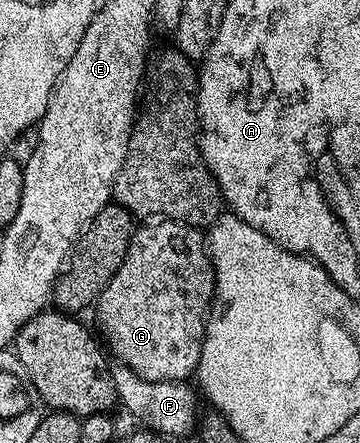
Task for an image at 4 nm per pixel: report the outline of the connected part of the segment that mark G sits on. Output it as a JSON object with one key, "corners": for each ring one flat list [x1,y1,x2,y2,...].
{"corners":[[154,219,149,223,142,223,134,230,134,234,130,236,128,243,128,251,124,255,124,263,120,263,120,267,116,271,116,275,112,275,112,279,108,283,108,287,104,287,104,291,99,295,96,302,96,310,98,309,98,321,102,324,101,336,106,336,105,344,110,344,109,352,118,356,117,360,121,364,127,365,132,371,136,371,138,375,148,379,149,381,186,381,195,376,198,368,198,360,202,354,202,340,208,336,206,328,206,318,210,315,210,303,214,299,214,266,210,264,210,254,208,252,207,242,204,240,204,233,201,228,184,225,181,221,172,221,169,219]]}

